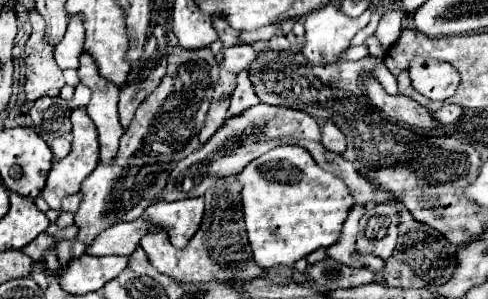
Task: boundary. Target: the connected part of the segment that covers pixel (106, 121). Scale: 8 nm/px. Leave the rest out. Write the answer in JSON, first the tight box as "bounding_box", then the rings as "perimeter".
{"bounding_box":[78,51,124,161],"perimeter":[[[84,51],[80,57],[78,77],[80,83],[88,85],[92,91],[92,99],[86,111],[98,129],[100,159],[112,161],[118,151],[118,141],[124,133],[118,121],[118,87],[114,83],[108,83],[104,77],[100,77],[96,61],[92,59],[92,55],[88,55],[88,51]]]}

